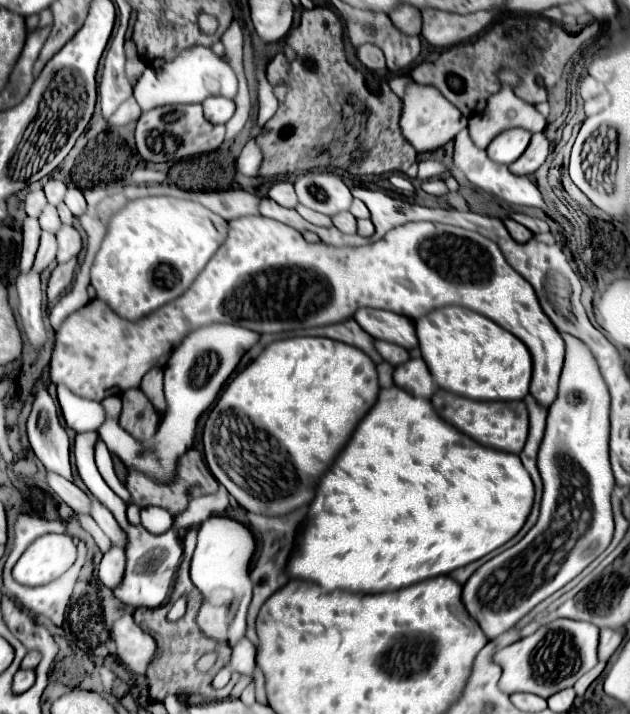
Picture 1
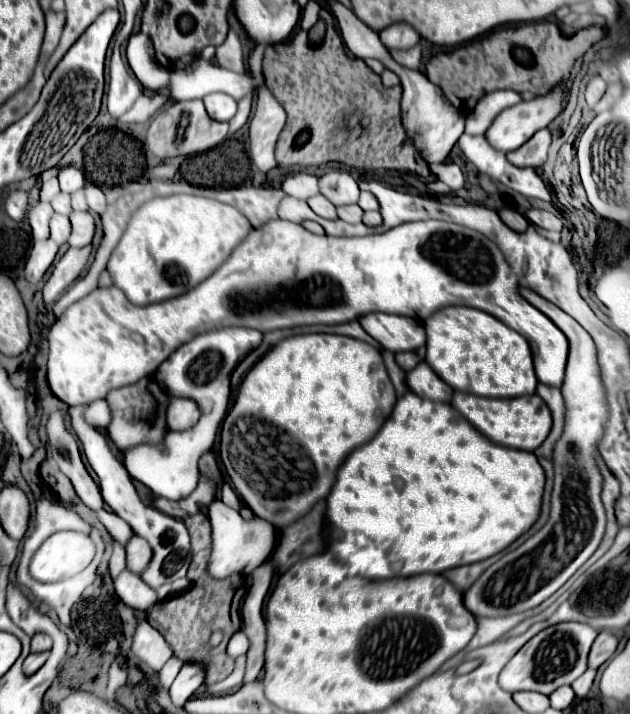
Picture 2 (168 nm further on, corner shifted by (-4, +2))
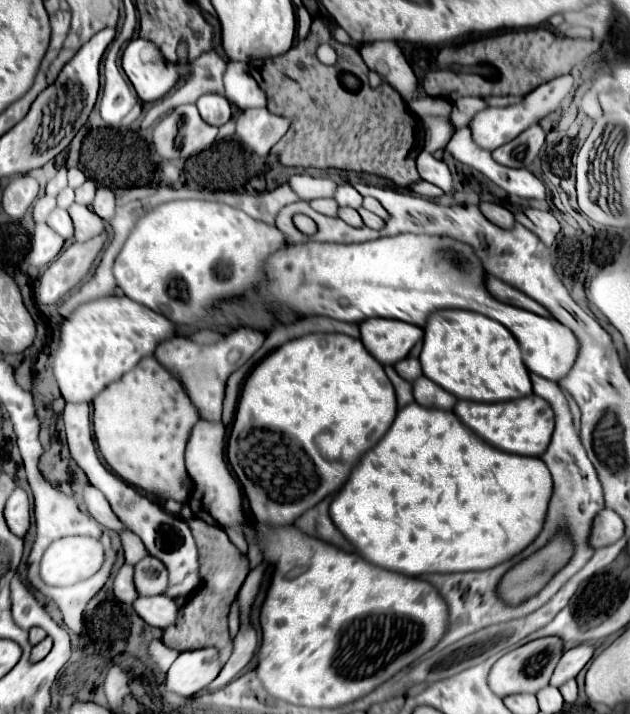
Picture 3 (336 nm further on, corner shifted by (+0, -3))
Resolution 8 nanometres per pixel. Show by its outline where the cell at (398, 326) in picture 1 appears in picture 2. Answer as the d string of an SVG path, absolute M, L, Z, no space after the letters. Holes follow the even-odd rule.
M373 312L363 316L359 324L371 338L375 338L383 346L383 350L389 350L393 354L417 350L425 344L423 324L407 316Z

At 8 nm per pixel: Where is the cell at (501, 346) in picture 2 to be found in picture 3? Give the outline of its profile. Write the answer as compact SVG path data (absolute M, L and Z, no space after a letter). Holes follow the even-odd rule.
M449 309L449 311L435 311L429 315L425 325L425 337L423 337L423 351L419 355L423 375L433 379L435 383L441 383L445 391L453 393L457 399L469 399L469 401L509 401L519 399L523 395L531 395L531 377L523 363L523 353L517 343L517 339L497 321L481 315L471 313L463 309Z

